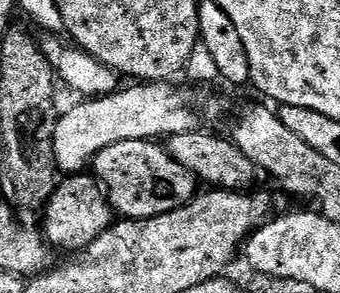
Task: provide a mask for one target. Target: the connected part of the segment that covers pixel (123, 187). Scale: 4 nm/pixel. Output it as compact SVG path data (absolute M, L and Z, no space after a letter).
M124 140L104 148L94 157L93 177L104 187L108 201L123 219L151 218L164 212L172 212L194 199L196 179L184 168L176 164L165 145L154 140Z

